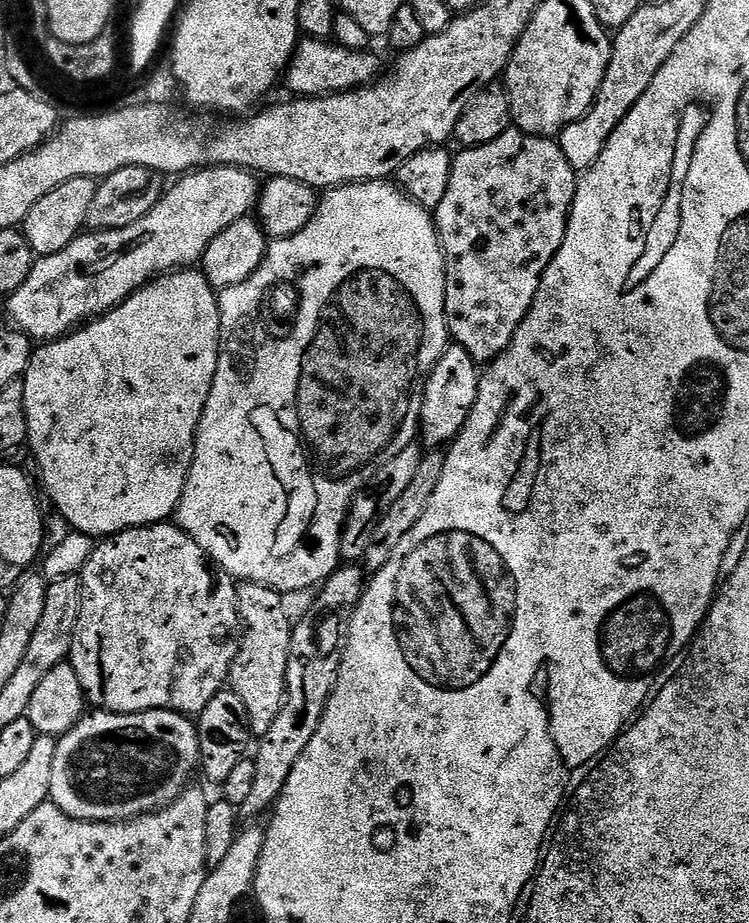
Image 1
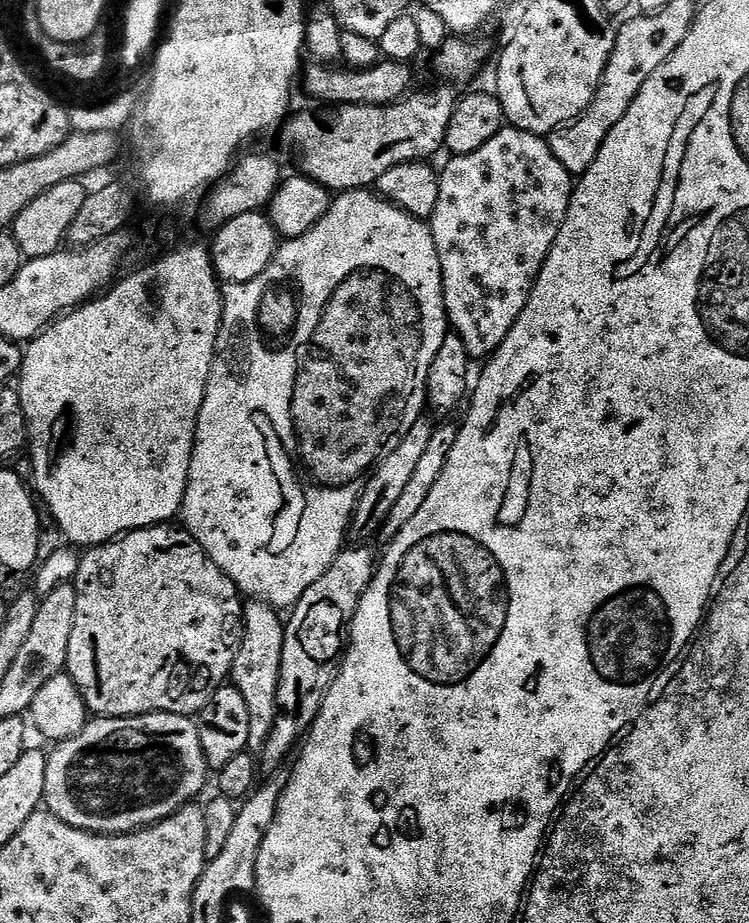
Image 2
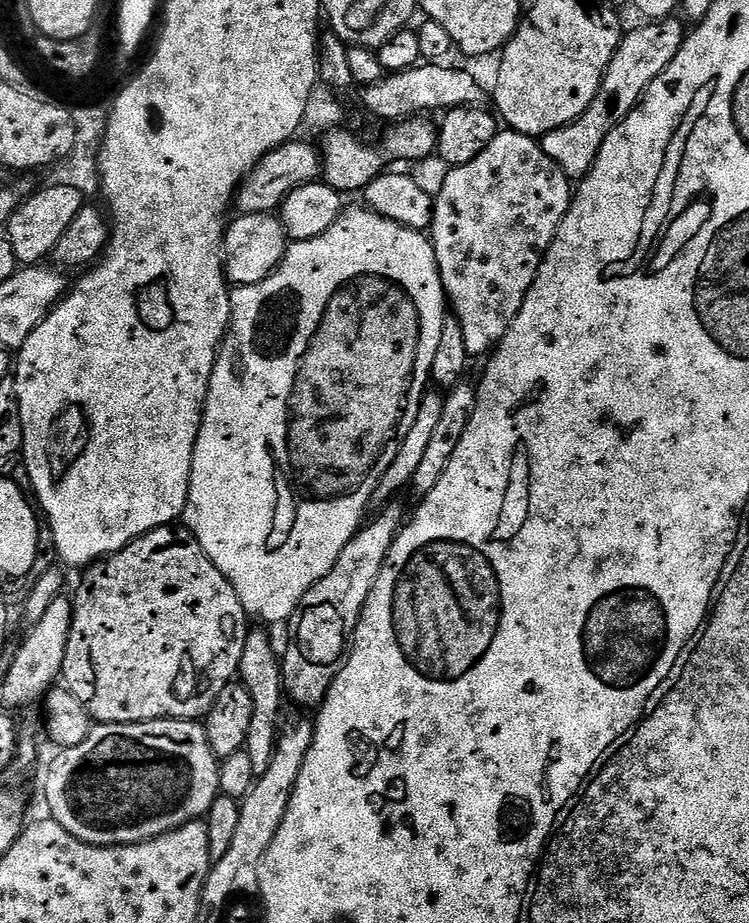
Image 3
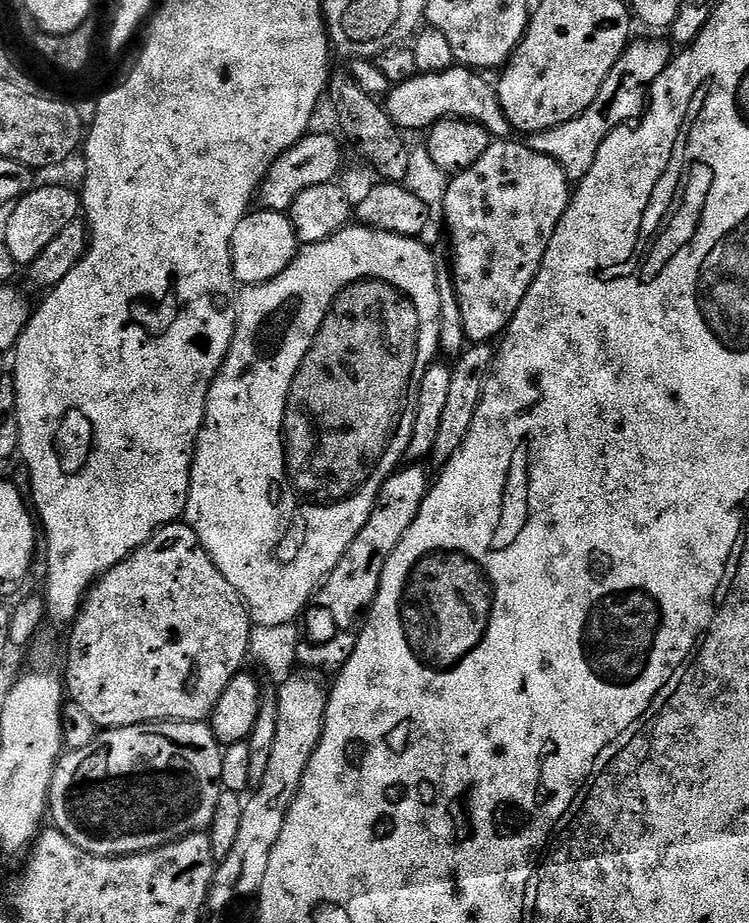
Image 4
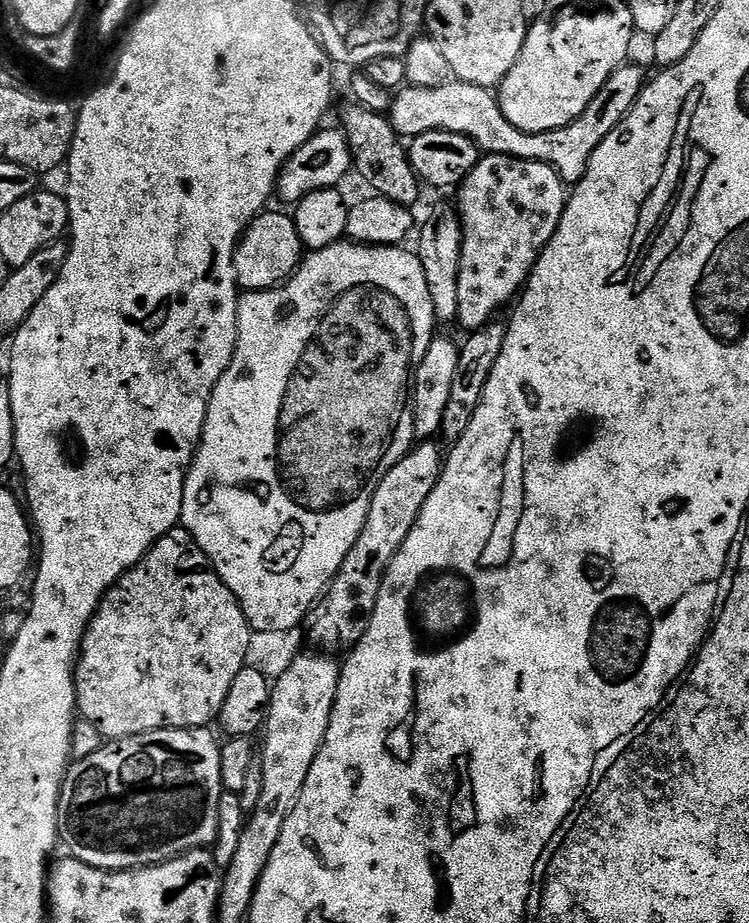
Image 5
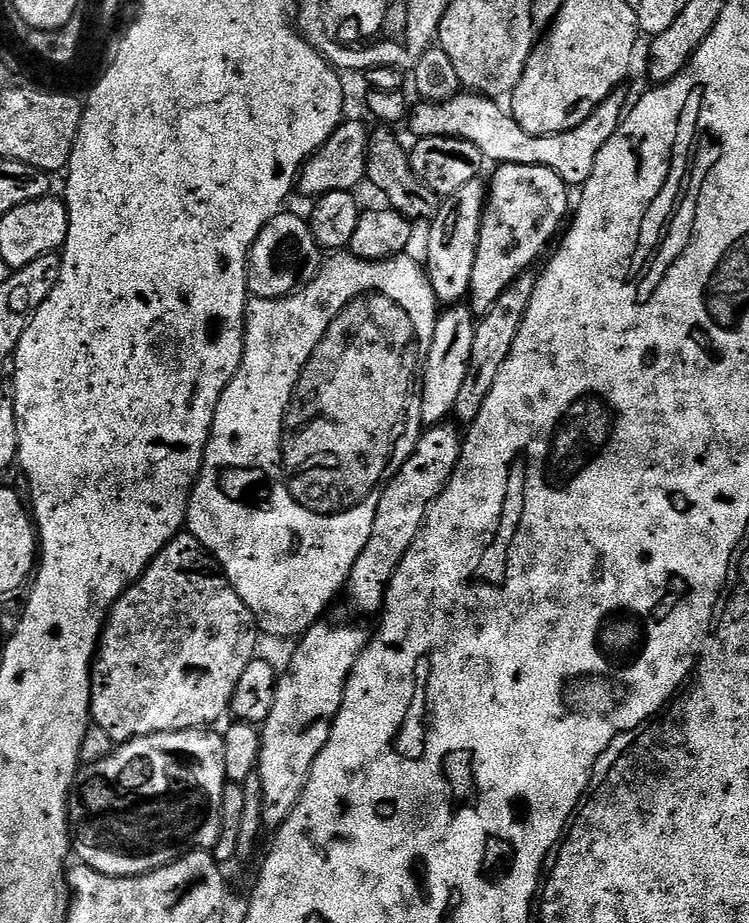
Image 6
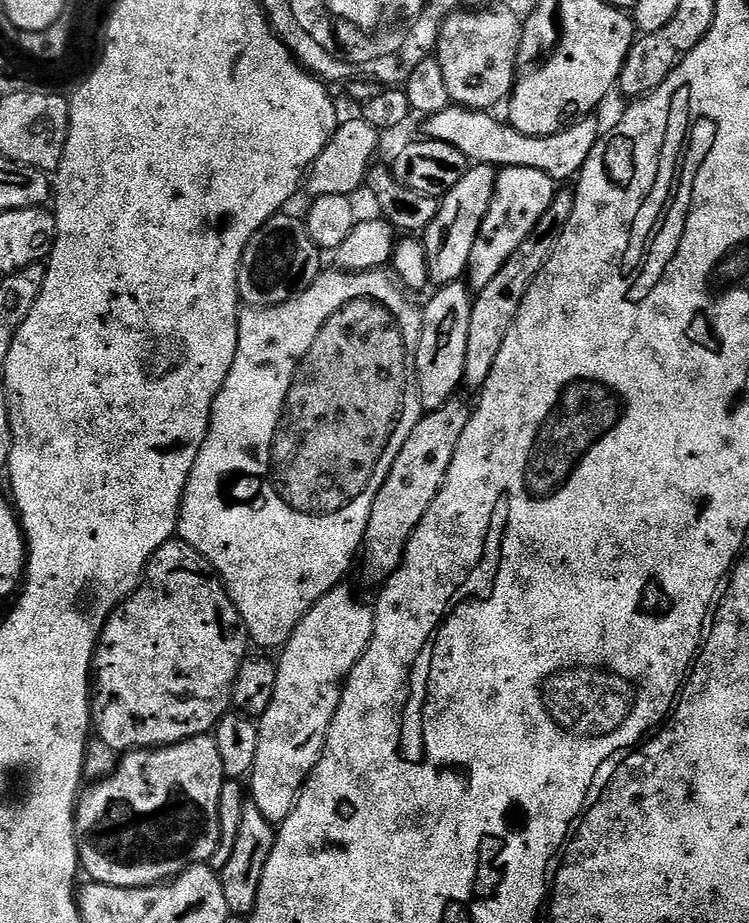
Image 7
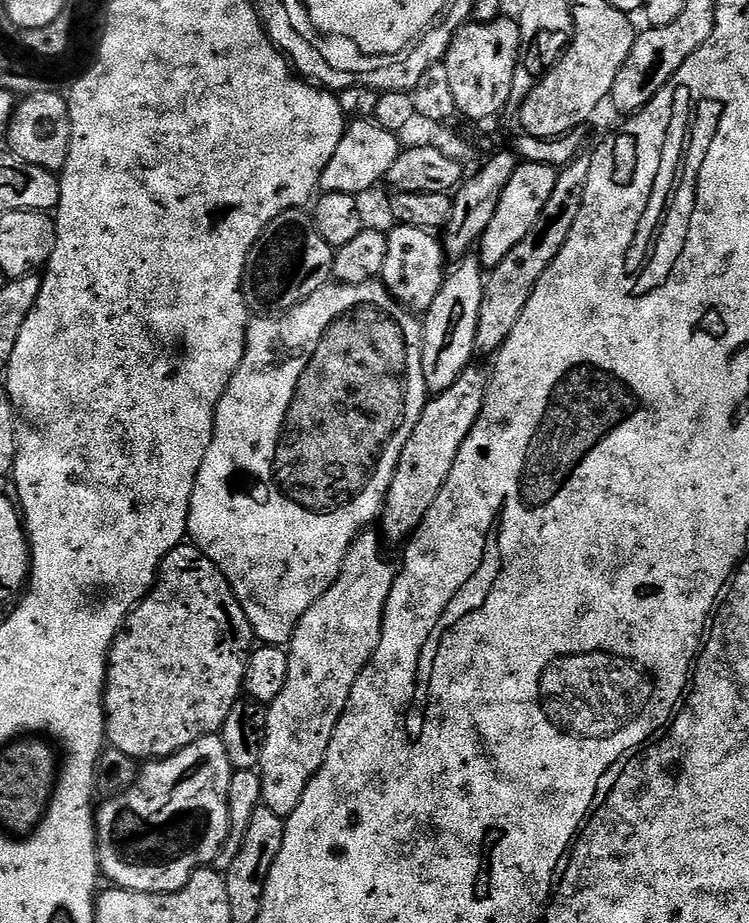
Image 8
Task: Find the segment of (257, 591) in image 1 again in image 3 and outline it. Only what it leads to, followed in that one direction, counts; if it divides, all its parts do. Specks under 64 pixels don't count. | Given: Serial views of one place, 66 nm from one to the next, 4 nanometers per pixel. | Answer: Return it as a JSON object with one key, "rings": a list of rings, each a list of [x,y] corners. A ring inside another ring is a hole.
{"rings":[[[249,631],[246,646],[242,650],[242,662],[238,673],[239,683],[250,694],[254,706],[254,718],[250,718],[250,734],[246,738],[242,751],[250,754],[250,763],[254,774],[260,777],[266,774],[266,769],[274,758],[276,738],[282,727],[280,720],[280,703],[285,703],[286,693],[282,679],[282,660],[278,648],[272,645],[272,640],[264,632]]]}

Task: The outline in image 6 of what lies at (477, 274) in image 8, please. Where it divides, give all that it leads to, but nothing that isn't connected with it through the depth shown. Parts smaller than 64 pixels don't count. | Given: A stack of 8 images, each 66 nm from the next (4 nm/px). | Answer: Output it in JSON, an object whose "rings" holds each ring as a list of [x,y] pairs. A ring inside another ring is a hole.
{"rings":[[[456,302],[445,307],[436,317],[436,325],[422,356],[422,375],[418,380],[418,420],[421,420],[421,425],[443,423],[455,409],[474,338],[474,315],[471,311],[473,309],[467,303]]]}

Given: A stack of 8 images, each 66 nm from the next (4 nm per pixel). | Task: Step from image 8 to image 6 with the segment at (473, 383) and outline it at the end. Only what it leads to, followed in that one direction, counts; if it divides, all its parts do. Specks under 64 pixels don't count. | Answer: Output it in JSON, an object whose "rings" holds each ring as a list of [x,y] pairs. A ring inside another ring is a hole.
{"rings":[[[448,422],[425,427],[424,433],[417,438],[416,445],[409,450],[408,456],[399,457],[400,465],[398,460],[391,469],[386,483],[379,489],[378,499],[375,501],[376,517],[372,523],[372,533],[362,554],[358,554],[358,562],[354,562],[348,575],[346,597],[348,596],[348,604],[354,611],[368,616],[371,612],[376,614],[383,609],[384,595],[389,582],[394,578],[406,550],[420,533],[420,527],[428,517],[432,503],[448,485],[452,470],[460,458],[462,436],[455,430],[457,431]]]}

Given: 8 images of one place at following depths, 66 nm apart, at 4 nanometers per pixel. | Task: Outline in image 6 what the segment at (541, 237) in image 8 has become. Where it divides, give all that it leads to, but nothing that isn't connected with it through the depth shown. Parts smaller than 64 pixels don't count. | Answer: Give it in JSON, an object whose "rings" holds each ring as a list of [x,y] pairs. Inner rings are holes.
{"rings":[[[509,286],[504,289],[499,297],[483,313],[484,316],[475,321],[474,338],[470,346],[470,354],[466,372],[462,378],[462,388],[458,390],[456,406],[454,409],[455,423],[460,426],[473,424],[478,418],[478,410],[482,410],[482,402],[490,392],[496,372],[500,369],[500,361],[510,343],[510,338],[515,336],[518,326],[522,322],[525,310],[528,309],[529,289]]]}

